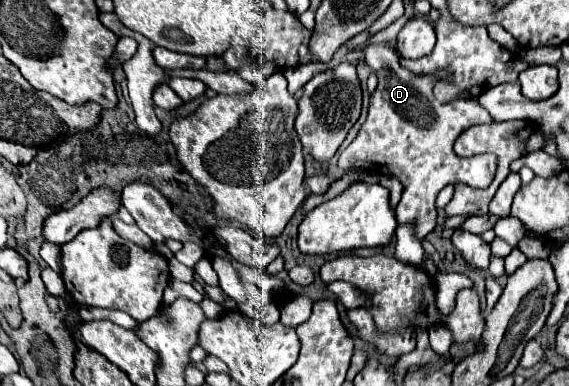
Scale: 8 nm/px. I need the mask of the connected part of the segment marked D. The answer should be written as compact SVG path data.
M375 43L363 49L367 65L377 73L379 85L371 95L369 115L361 127L357 139L343 151L338 163L351 163L351 169L363 167L363 171L377 171L379 175L395 175L403 183L403 195L397 205L399 223L415 223L417 237L423 239L437 225L437 193L449 183L467 183L471 187L489 187L493 181L497 159L484 153L461 159L453 153L453 141L471 125L493 123L493 117L479 105L477 97L453 99L441 103L433 97L433 89L445 73L433 73L433 77L421 77L407 71L389 43Z

